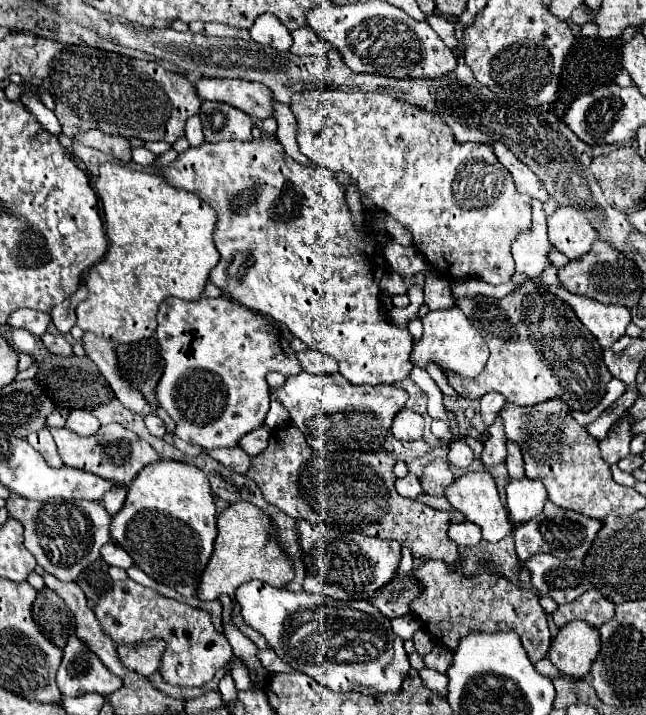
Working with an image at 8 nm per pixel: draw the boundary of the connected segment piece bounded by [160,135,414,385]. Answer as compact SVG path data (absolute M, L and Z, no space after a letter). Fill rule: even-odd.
M262 135L260 141L248 143L218 141L190 147L180 153L174 163L164 165L160 175L168 185L192 191L216 211L214 245L220 253L220 261L210 271L210 281L230 299L270 315L312 349L332 355L338 361L340 373L354 385L392 385L408 377L412 371L408 357L414 345L412 335L408 329L392 325L392 321L382 315L380 307L378 283L386 269L380 249L388 239L388 235L384 237L384 211L372 211L368 215L370 221L364 221L364 225L370 225L370 239L362 241L352 225L344 189L338 185L332 171L302 167L286 157L278 139L266 135Z

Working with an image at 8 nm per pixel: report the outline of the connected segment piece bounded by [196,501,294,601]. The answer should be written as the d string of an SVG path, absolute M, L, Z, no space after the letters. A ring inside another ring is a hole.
M236 501L218 515L214 553L200 577L196 597L200 601L212 601L220 595L228 595L230 599L234 599L234 591L246 581L260 579L272 587L284 587L288 581L292 581L292 577L292 561L276 543L270 517L248 501Z

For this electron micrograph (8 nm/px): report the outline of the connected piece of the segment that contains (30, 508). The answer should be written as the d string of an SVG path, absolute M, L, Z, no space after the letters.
M8 497L6 509L10 517L24 527L24 545L36 557L36 563L60 581L76 581L76 577L100 557L100 547L110 543L110 521L100 501L88 499L48 499L30 501L24 497Z

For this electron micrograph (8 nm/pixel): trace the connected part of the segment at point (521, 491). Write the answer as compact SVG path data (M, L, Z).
M508 479L506 483L506 505L510 517L516 525L528 521L528 517L536 517L546 503L546 489L536 479Z

